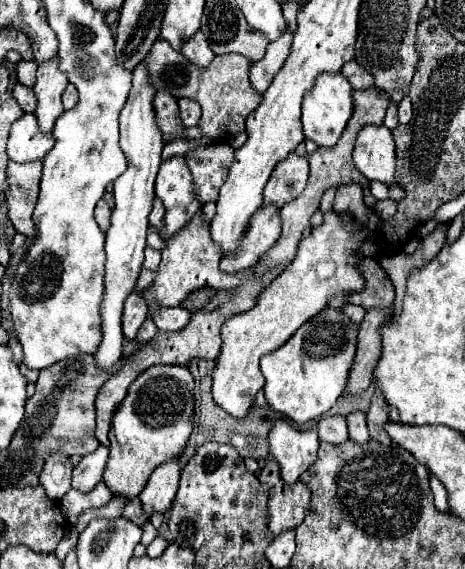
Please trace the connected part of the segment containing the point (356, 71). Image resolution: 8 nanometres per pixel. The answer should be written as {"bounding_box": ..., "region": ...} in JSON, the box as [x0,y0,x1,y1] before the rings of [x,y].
{"bounding_box":[340,60,374,90],"region":[[[350,60],[348,64],[344,64],[340,72],[348,78],[348,82],[352,84],[354,90],[362,90],[362,88],[370,88],[370,86],[374,86],[372,76],[370,76],[368,72],[364,72],[354,60]]]}

